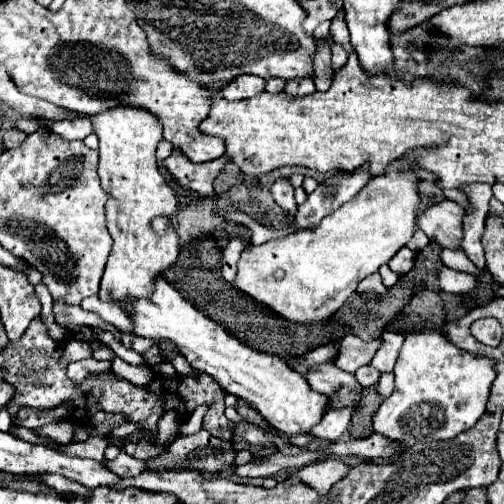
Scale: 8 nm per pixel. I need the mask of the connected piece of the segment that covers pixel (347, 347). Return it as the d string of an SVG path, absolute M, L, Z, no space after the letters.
M347 334L345 338L339 340L339 356L337 356L335 366L345 372L355 372L357 368L373 360L379 346L381 346L381 338L365 342L353 334Z

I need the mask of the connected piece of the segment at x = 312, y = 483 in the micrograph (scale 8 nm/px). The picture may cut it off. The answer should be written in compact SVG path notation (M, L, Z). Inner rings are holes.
M327 458L327 460L321 460L317 464L309 464L301 470L297 470L295 474L289 474L283 478L283 482L287 484L305 484L317 492L327 494L331 490L331 486L335 482L339 482L345 474L349 472L349 466L345 466L341 460L333 460L333 458Z

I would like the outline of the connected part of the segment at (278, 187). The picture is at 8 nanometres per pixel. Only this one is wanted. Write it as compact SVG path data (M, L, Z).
M279 178L279 180L273 184L271 192L273 192L275 202L277 202L277 204L281 206L281 210L285 212L285 216L287 216L287 218L295 218L295 214L297 214L297 202L295 202L295 198L293 198L293 186L289 184L289 180Z

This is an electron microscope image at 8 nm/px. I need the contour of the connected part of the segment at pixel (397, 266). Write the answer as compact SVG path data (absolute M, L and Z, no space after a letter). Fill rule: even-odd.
M401 248L401 250L389 260L389 268L391 268L395 274L403 276L403 274L407 274L407 272L413 268L413 262L415 262L413 252L411 252L409 248Z

